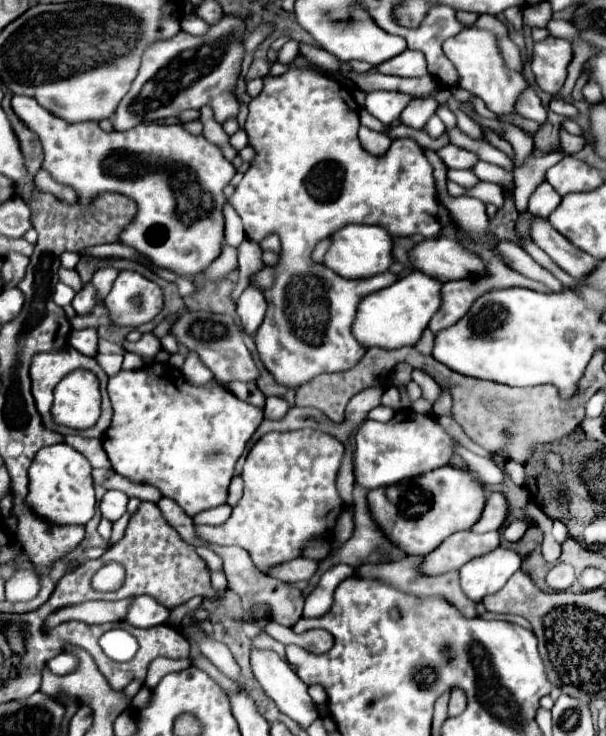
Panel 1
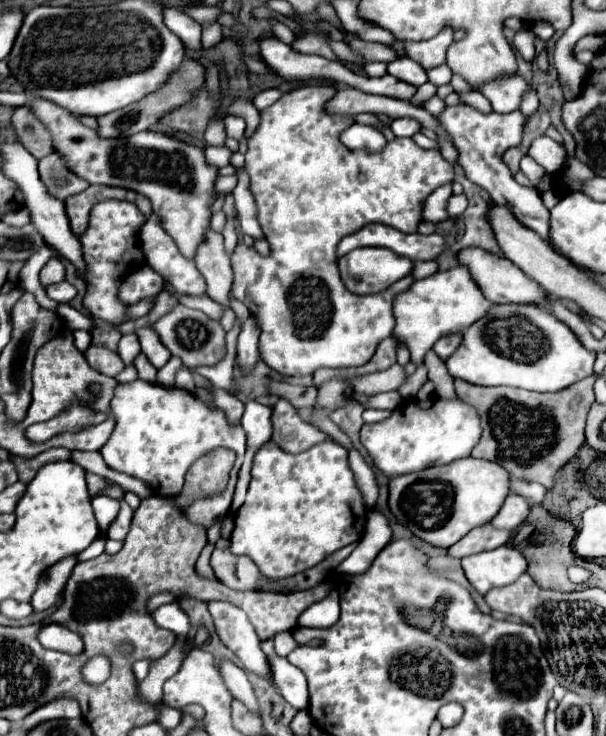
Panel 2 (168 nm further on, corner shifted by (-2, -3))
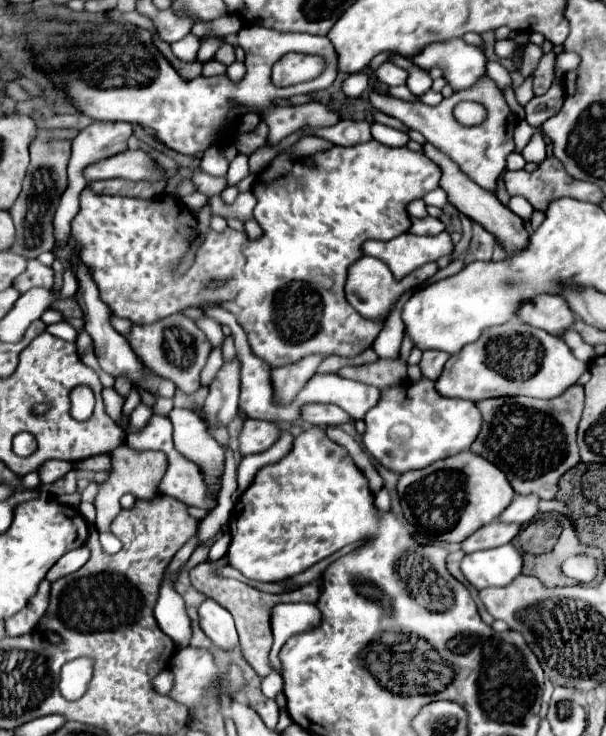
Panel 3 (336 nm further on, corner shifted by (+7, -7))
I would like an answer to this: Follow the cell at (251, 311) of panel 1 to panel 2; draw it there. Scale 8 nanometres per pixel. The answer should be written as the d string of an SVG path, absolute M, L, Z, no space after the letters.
M249 315L247 321L243 323L239 339L237 339L237 361L245 371L249 371L253 367L253 363L259 359L259 349L257 349L259 335L261 335L259 323L253 315Z

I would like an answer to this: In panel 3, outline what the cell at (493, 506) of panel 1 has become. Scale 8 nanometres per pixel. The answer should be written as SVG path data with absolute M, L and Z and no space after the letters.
M516 495L514 503L506 507L506 511L500 515L500 521L504 523L530 523L534 515L538 513L538 495Z

